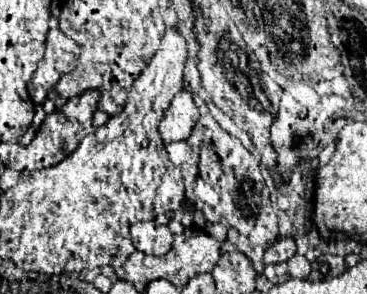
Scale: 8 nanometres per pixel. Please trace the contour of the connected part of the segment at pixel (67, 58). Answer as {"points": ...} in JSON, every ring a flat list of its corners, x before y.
{"points":[[58,28,46,34,46,52,42,62,38,62,36,72,26,84,26,90,34,104,42,104,46,100,48,90,56,86,62,74,72,72,78,60,80,48,74,40,64,36]]}

